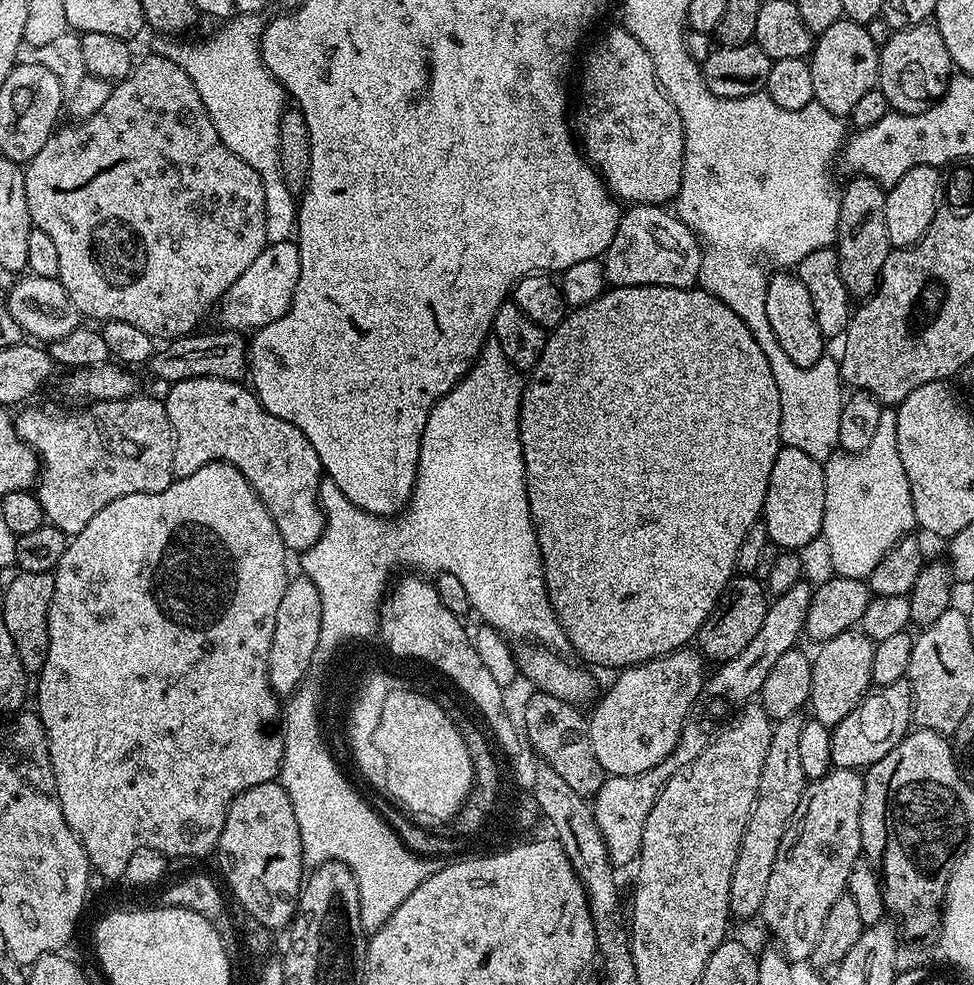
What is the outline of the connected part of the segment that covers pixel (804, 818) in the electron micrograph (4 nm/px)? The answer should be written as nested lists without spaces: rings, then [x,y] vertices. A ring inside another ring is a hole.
[[[833,767],[822,778],[805,783],[802,802],[798,802],[798,810],[794,810],[794,818],[790,818],[786,834],[782,834],[758,916],[772,931],[773,938],[777,940],[773,941],[780,951],[793,962],[807,961],[811,957],[814,946],[818,946],[820,941],[822,922],[826,922],[830,906],[845,895],[850,870],[854,870],[854,862],[861,859],[860,811],[863,794],[864,778],[857,769]]]

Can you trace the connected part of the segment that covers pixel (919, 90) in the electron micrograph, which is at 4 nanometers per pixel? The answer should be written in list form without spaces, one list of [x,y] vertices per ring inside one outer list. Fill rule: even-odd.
[[[932,22],[901,28],[891,35],[880,48],[878,86],[886,94],[889,109],[906,114],[924,112],[943,98],[954,75],[950,50],[946,50],[946,42],[942,42],[942,34]]]

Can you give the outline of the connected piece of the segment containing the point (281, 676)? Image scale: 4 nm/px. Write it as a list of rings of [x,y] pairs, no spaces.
[[[297,577],[289,581],[286,594],[282,596],[281,605],[278,606],[274,638],[271,639],[268,655],[268,677],[278,696],[292,695],[297,685],[304,680],[305,674],[312,665],[321,630],[321,595],[307,577]]]

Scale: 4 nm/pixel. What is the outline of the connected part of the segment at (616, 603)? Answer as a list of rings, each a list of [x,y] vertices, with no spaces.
[[[612,286],[601,296],[594,298],[594,302],[581,308],[571,309],[565,315],[562,323],[548,332],[546,350],[542,350],[542,358],[538,358],[538,362],[532,367],[531,373],[527,377],[524,385],[524,397],[520,403],[520,441],[524,455],[524,485],[544,563],[544,581],[548,591],[548,601],[552,603],[554,614],[562,626],[565,641],[570,645],[570,648],[572,644],[573,650],[581,656],[581,658],[579,657],[581,661],[589,660],[589,662],[584,662],[589,665],[597,664],[600,668],[623,670],[631,665],[645,664],[648,660],[676,652],[682,647],[691,645],[697,639],[700,627],[704,625],[706,618],[714,610],[716,599],[722,594],[722,590],[736,572],[738,550],[742,546],[742,538],[746,538],[746,530],[750,530],[750,526],[754,526],[754,522],[761,519],[766,502],[766,490],[770,486],[770,470],[774,470],[774,458],[782,447],[780,442],[781,418],[782,406],[778,398],[778,382],[774,382],[774,373],[770,371],[770,362],[766,362],[766,354],[762,354],[762,346],[758,346],[758,342],[754,342],[754,334],[750,334],[750,330],[746,330],[746,322],[742,322],[742,318],[738,318],[738,314],[734,314],[734,310],[730,310],[730,306],[726,306],[726,302],[714,298],[714,294],[710,294],[702,287],[630,286],[629,288],[618,288]]]

